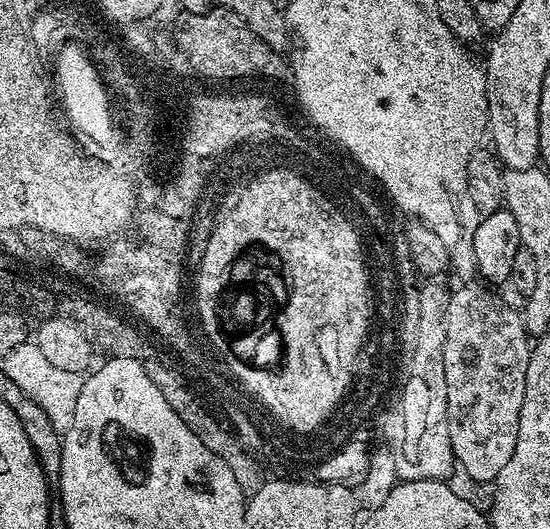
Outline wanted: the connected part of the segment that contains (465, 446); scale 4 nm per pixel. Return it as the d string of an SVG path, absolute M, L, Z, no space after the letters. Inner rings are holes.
M456 287L451 292L444 324L443 362L449 442L458 467L467 471L469 479L493 482L497 474L501 474L505 462L509 462L513 446L517 446L517 422L521 418L521 402L525 402L525 370L529 370L532 345L522 315L516 309L514 312L501 297L483 288L463 287Z

